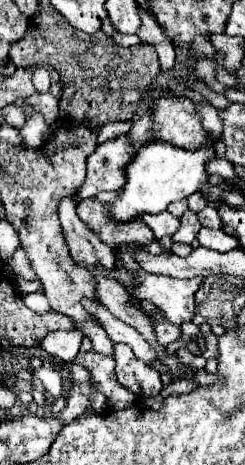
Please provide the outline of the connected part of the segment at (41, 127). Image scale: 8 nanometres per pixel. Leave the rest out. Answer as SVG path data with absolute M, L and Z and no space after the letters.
M24 97L18 99L16 105L22 105L24 111L28 113L28 121L26 121L26 125L20 129L20 135L24 137L26 147L34 147L34 149L42 147L44 141L50 139L50 127L44 123L44 119L42 119L40 113L34 113L32 107L26 105L26 99L24 99Z

